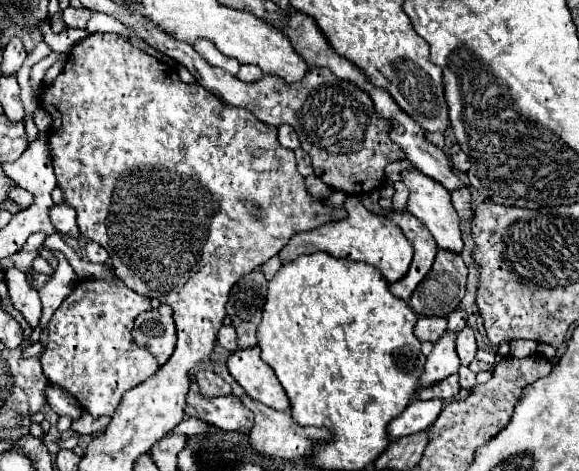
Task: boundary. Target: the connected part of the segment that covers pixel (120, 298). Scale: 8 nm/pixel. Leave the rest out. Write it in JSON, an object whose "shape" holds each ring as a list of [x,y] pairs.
{"shape":[[[113,270],[101,280],[79,280],[47,326],[47,346],[41,354],[43,374],[49,382],[73,394],[81,408],[95,418],[111,416],[123,392],[139,386],[159,370],[151,352],[137,346],[131,336],[135,316],[147,310],[151,310],[149,298],[129,290],[115,278]]]}

